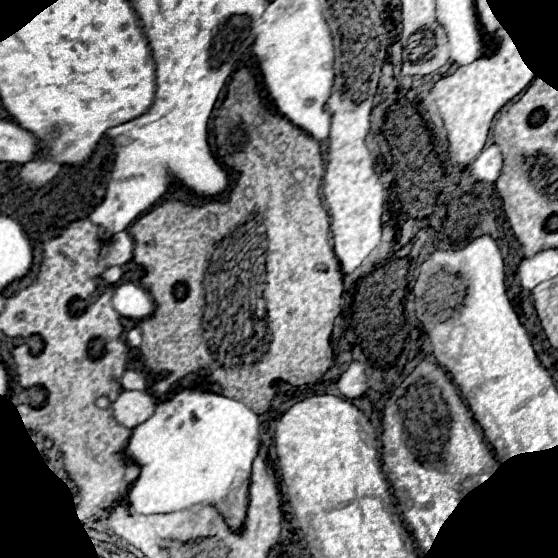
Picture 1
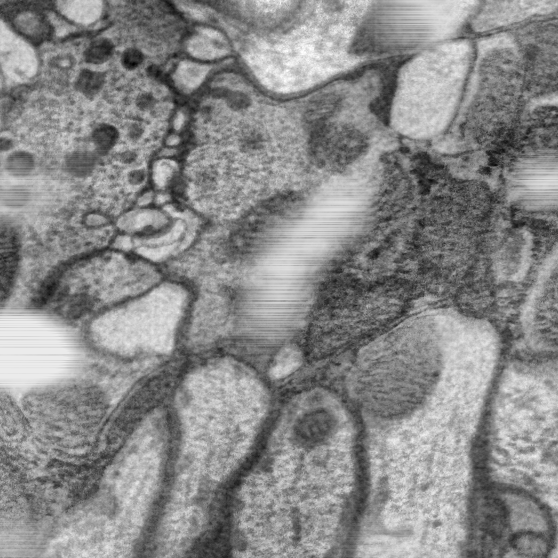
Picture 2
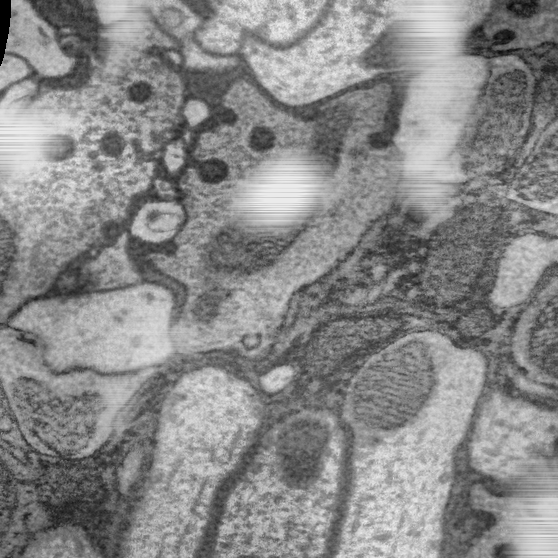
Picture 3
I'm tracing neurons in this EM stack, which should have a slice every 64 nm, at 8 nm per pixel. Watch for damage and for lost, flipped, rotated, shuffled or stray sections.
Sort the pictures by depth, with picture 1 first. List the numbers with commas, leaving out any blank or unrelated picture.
1, 3, 2

